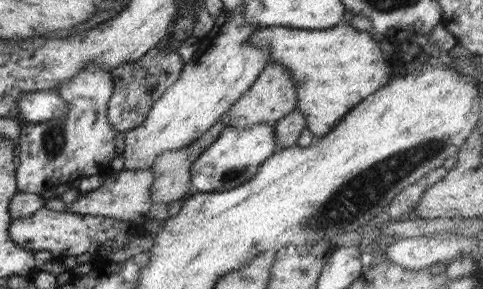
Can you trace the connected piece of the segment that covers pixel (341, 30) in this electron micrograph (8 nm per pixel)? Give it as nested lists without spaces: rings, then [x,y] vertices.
[[[338,25],[326,30],[261,27],[248,42],[268,50],[268,60],[282,64],[295,80],[297,109],[306,117],[306,128],[322,137],[359,102],[371,97],[391,80],[390,57],[383,54],[372,34]]]

